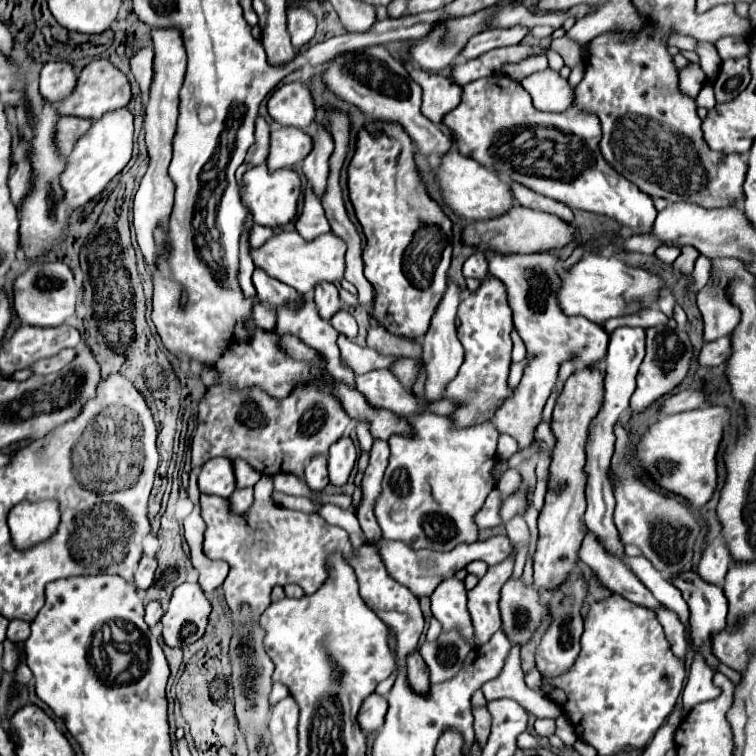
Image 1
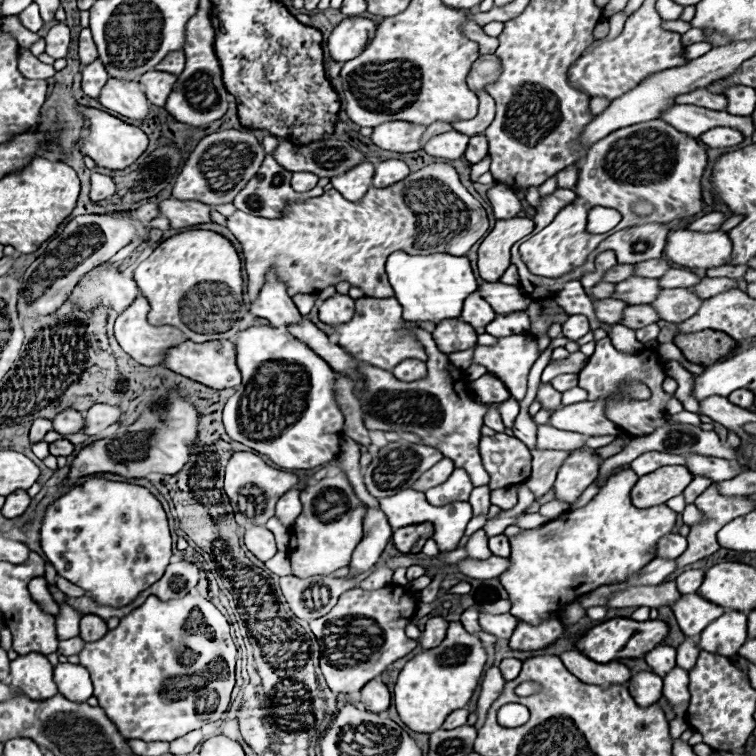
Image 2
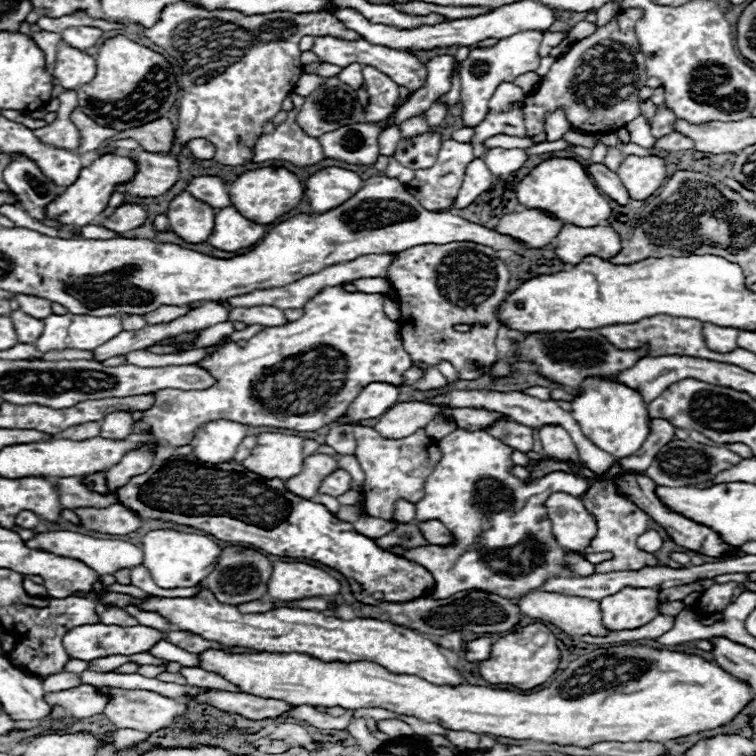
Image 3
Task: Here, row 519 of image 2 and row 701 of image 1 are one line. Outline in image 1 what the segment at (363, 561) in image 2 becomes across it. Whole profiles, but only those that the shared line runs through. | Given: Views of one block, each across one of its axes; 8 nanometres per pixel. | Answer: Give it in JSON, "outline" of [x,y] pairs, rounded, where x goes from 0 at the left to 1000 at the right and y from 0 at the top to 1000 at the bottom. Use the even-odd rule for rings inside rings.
{"outline":[[[489,918],[489,921],[479,929],[479,937],[476,937],[476,942],[474,942],[474,958],[476,958],[479,968],[489,971],[489,968],[503,966],[505,958],[508,958],[511,939],[513,939],[511,923],[505,923],[505,921],[500,921],[500,918]]]}

